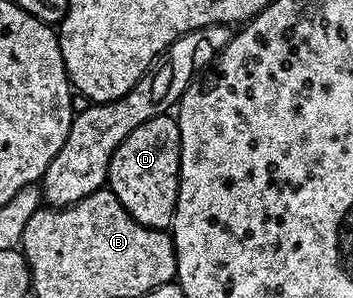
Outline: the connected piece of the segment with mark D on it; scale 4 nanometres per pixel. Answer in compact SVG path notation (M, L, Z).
M167 113L154 114L132 129L131 133L115 149L107 168L107 185L123 208L139 225L147 228L168 228L174 217L178 193L180 129L178 120Z

